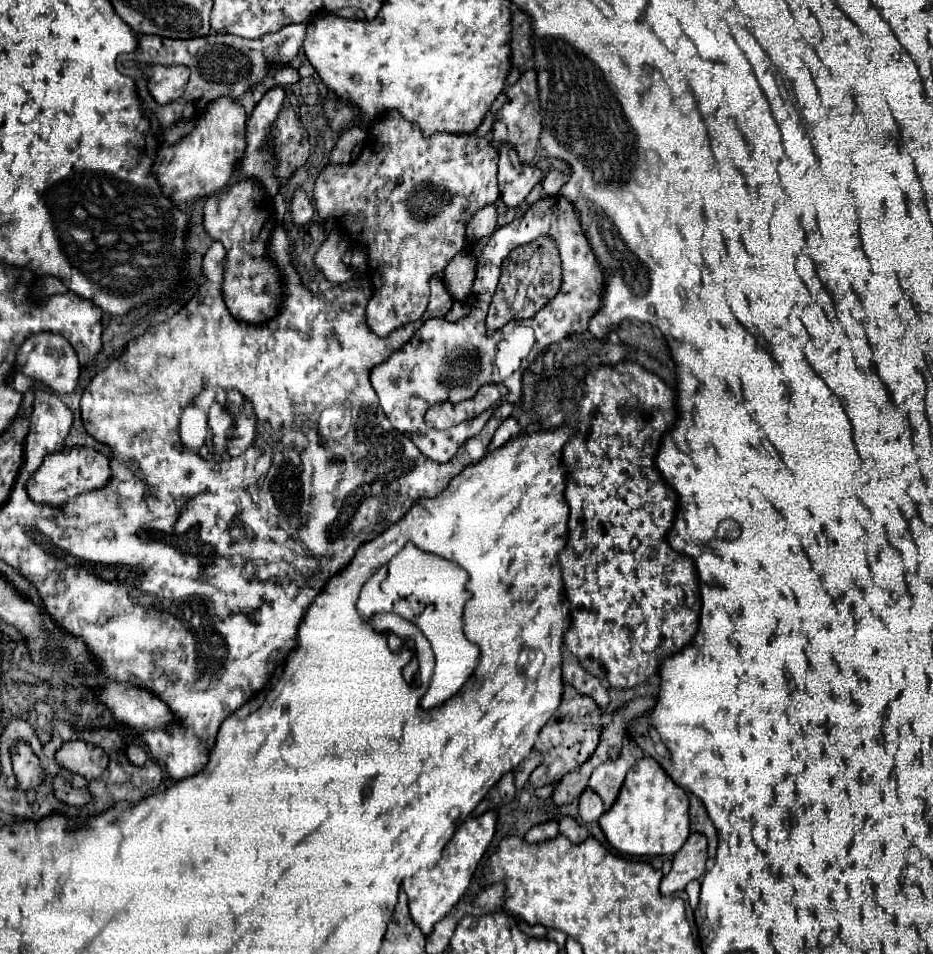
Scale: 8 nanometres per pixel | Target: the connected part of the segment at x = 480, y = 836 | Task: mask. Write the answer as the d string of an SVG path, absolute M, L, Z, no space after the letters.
M488 810L476 818L466 818L458 826L454 838L448 842L448 846L442 852L440 862L434 868L418 870L414 876L402 881L401 888L408 897L412 920L426 936L430 936L434 924L440 922L466 892L466 888L478 868L478 862L482 860L484 852L488 850L494 834L496 834L496 820L498 820L496 810Z

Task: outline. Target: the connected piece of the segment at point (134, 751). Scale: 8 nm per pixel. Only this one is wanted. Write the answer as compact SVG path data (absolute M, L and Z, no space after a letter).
M128 744L126 756L128 756L128 760L130 760L132 764L136 764L136 766L142 766L142 764L148 760L148 754L146 754L146 750L144 750L140 744Z

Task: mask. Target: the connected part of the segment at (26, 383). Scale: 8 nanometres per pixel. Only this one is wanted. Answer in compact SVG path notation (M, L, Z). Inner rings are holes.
M16 372L16 374L14 374L14 378L12 378L12 386L14 386L18 392L22 392L22 394L24 394L32 384L34 384L34 380L32 380L30 376L20 374L20 372Z

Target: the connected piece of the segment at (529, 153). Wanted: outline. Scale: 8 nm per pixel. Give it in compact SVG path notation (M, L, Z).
M526 70L522 72L520 80L506 88L506 102L504 106L494 114L494 126L492 126L492 146L500 148L500 146L512 146L520 160L524 164L532 162L536 158L538 152L538 138L540 138L540 102L538 102L538 84L536 84L536 72L534 70Z

